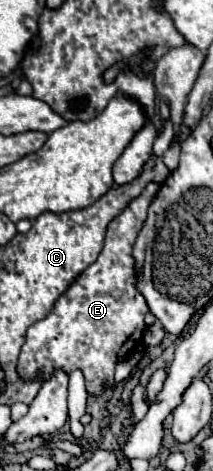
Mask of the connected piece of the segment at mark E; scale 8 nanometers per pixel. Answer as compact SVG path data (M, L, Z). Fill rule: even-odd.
M149 182L147 188L109 222L105 246L99 258L75 278L45 318L27 328L27 338L17 362L17 374L25 382L45 382L55 374L55 370L63 370L67 374L71 370L81 370L85 374L87 392L91 396L99 396L105 388L113 386L117 362L143 346L143 316L149 310L143 296L135 290L131 248L147 218L147 206L155 198L157 190L159 184Z

